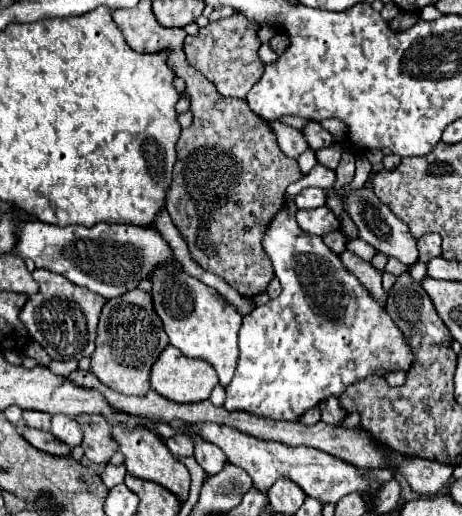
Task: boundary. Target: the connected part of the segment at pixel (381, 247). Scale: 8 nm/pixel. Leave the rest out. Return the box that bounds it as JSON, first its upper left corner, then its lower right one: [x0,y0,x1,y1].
[343,188,419,266]

